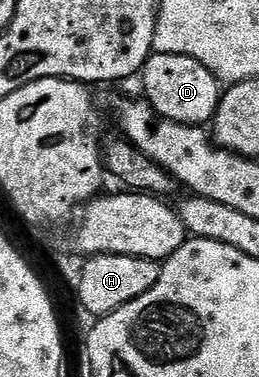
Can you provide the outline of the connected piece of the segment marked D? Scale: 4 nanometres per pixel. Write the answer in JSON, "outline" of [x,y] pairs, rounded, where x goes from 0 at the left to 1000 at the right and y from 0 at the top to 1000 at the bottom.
{"outline":[[[598,141],[564,159],[541,194],[544,212],[552,257],[614,316],[683,329],[761,337],[807,326],[853,265],[857,233],[842,207],[734,149]]]}

